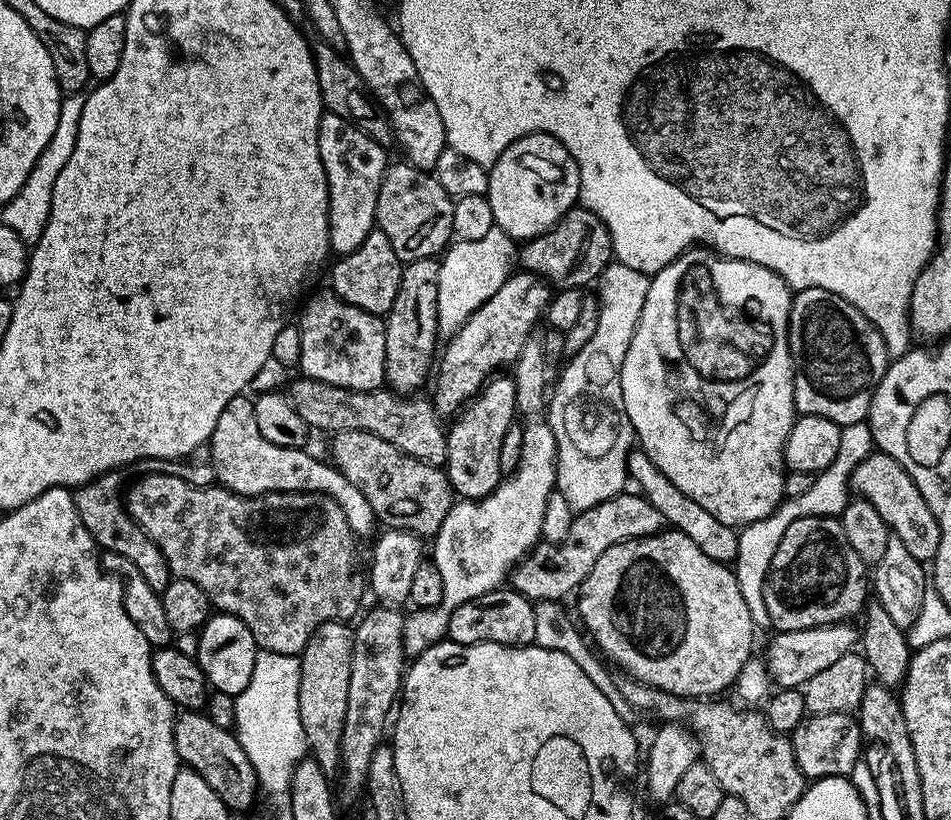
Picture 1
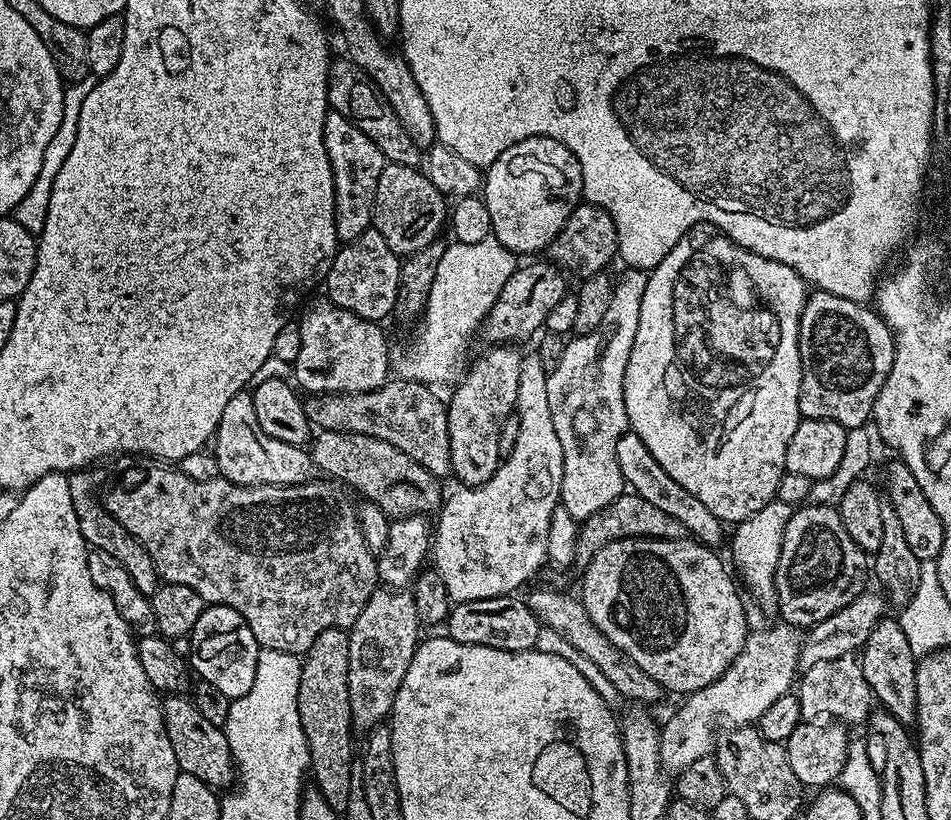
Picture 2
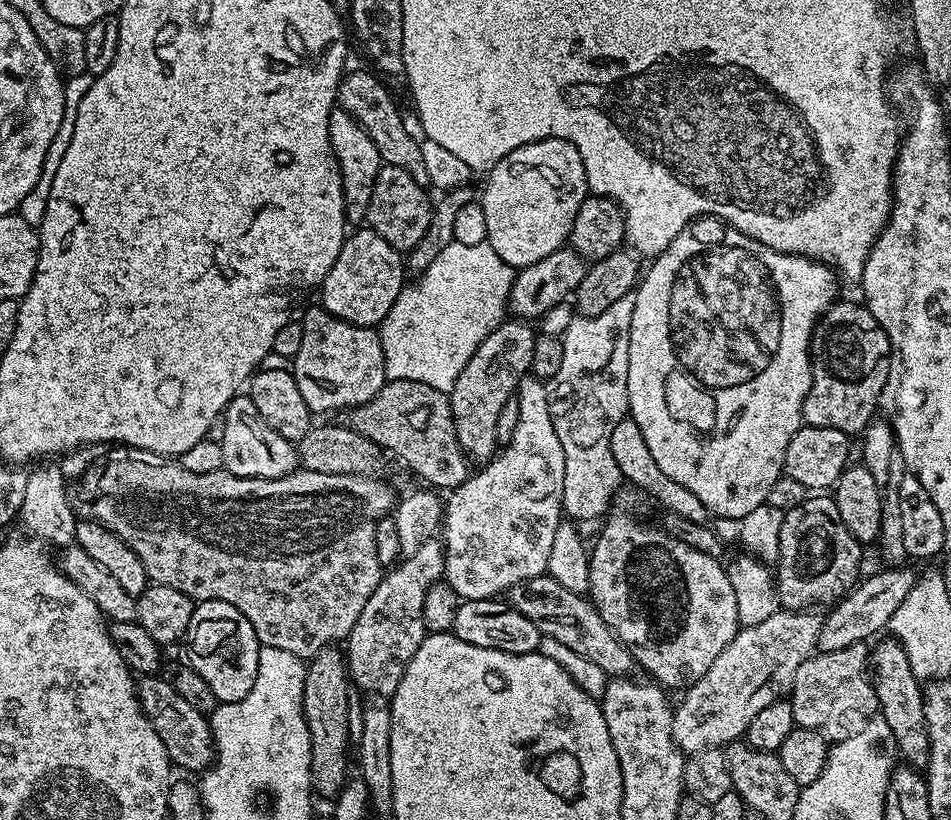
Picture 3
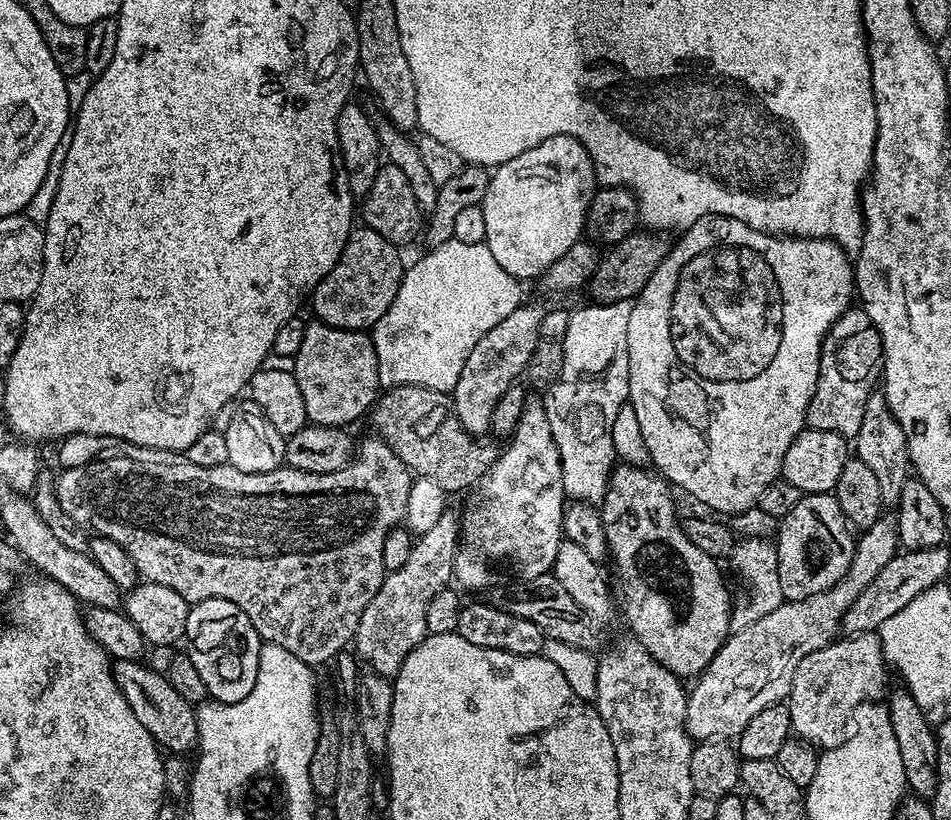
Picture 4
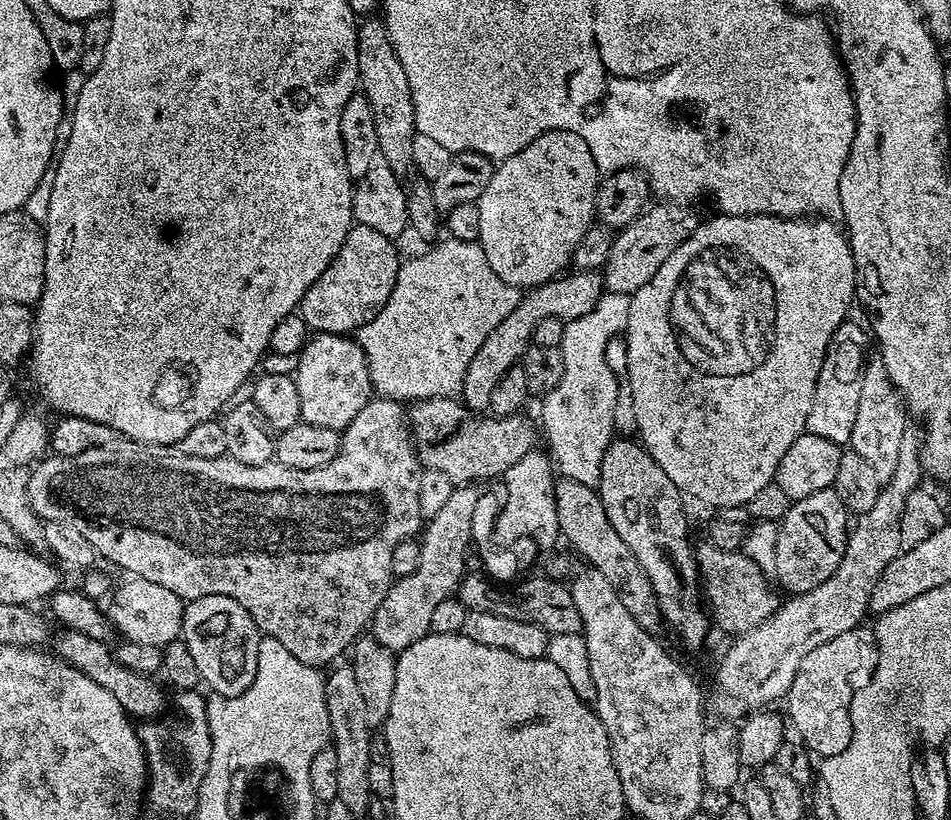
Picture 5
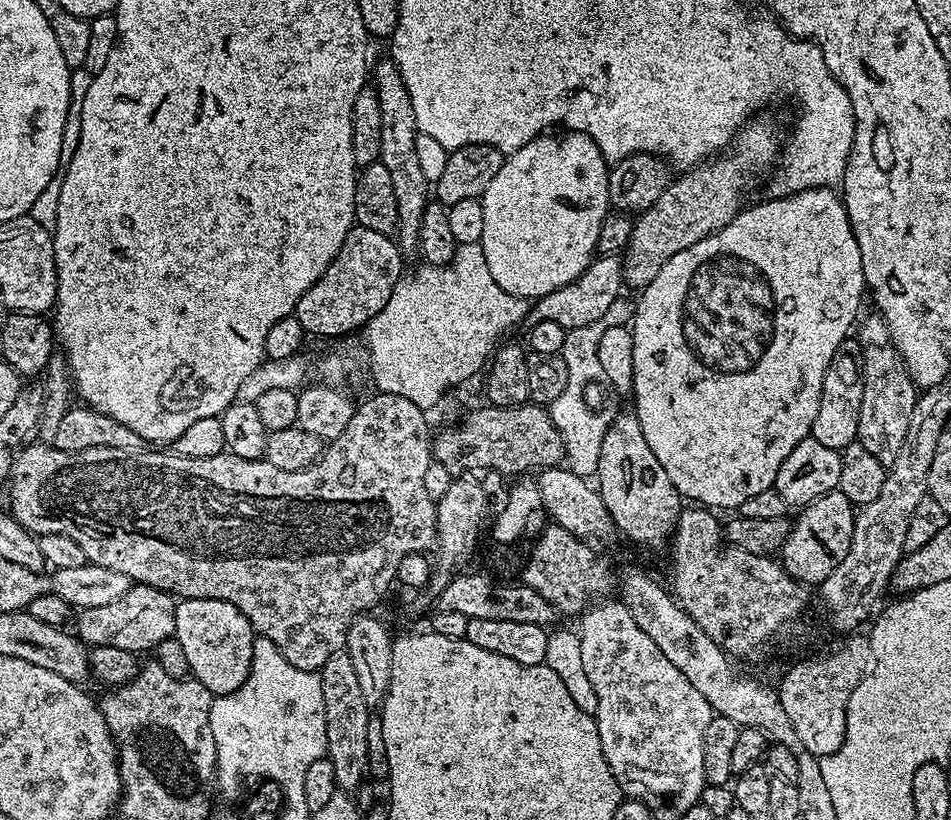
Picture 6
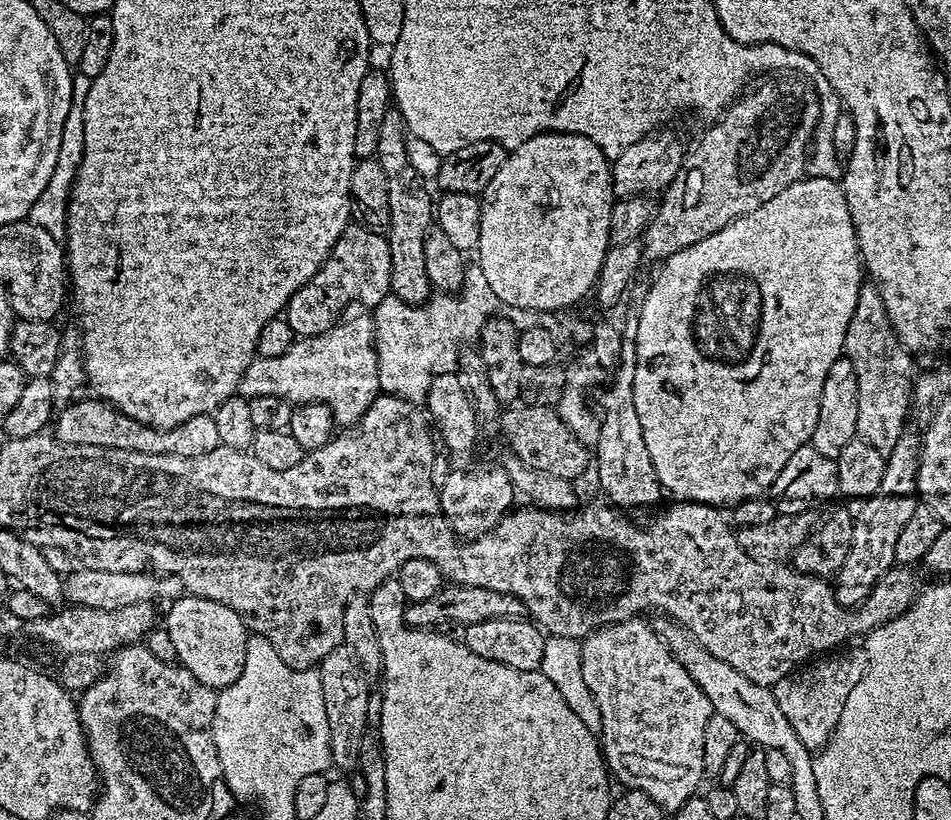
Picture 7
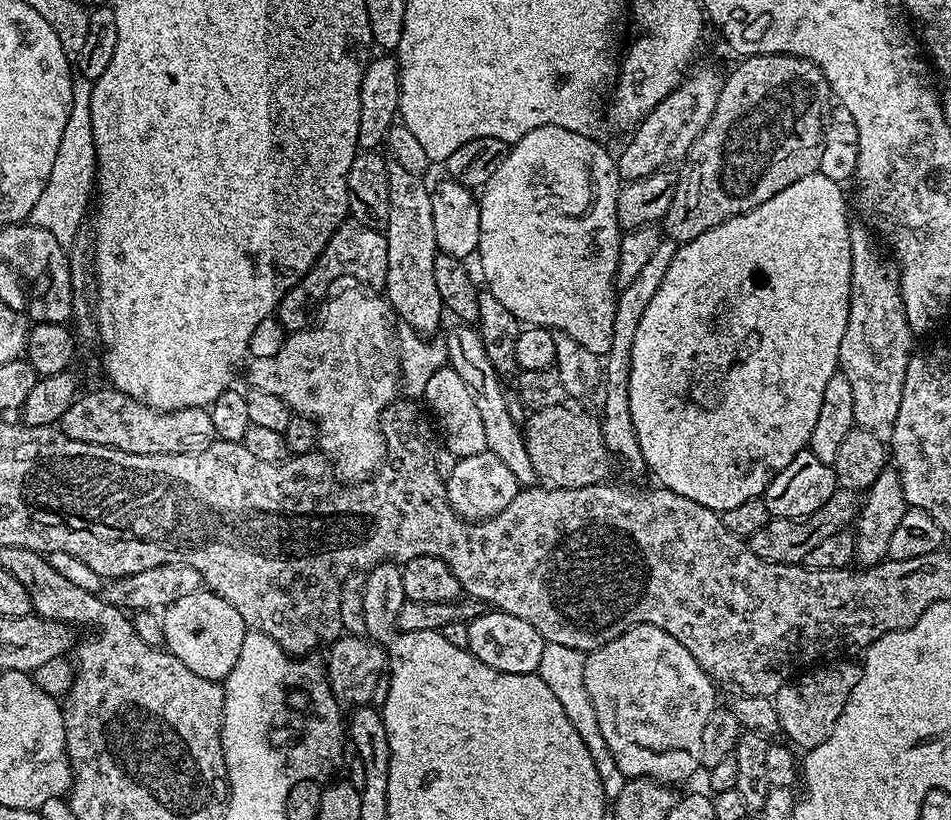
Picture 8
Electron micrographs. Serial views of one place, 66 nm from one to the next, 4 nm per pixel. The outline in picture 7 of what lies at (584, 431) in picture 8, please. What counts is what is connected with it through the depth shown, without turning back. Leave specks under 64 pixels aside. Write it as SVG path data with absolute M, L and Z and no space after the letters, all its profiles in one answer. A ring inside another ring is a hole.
M508 406L499 413L498 425L504 431L507 451L513 452L522 462L534 470L546 470L555 476L575 481L590 468L590 452L582 441L562 422L556 408L546 406Z

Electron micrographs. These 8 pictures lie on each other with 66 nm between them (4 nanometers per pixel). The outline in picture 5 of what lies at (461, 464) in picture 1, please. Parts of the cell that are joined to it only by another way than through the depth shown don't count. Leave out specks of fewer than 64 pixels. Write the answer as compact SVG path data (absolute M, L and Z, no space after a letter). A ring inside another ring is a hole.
M579 270L569 271L554 280L539 284L537 288L527 289L521 295L518 306L486 336L486 340L472 358L470 366L467 366L465 378L459 390L464 407L473 414L480 414L488 409L490 394L494 394L498 382L502 382L507 372L523 361L524 352L532 343L534 326L538 326L538 322L544 321L545 318L558 318L565 322L582 318L584 314L590 314L598 306L600 297L605 291L604 278L599 271Z

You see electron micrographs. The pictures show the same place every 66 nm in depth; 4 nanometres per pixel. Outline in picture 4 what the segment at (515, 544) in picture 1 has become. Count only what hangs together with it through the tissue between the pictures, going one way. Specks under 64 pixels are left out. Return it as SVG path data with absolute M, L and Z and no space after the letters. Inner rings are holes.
M529 394L522 406L522 418L512 431L508 449L501 451L490 470L480 479L479 484L471 489L467 497L468 505L462 508L460 517L460 549L456 551L456 571L454 580L461 589L492 588L496 564L509 560L517 568L523 579L551 573L554 566L554 554L564 539L564 509L566 497L562 486L562 462L554 434L550 434L550 422L546 422L546 410L539 395Z

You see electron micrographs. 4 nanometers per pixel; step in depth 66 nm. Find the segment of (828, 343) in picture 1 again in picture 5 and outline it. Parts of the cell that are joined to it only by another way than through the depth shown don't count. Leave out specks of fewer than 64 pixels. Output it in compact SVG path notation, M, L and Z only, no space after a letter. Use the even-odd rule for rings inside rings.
M852 323L841 324L840 329L832 336L830 346L826 350L826 358L822 362L822 370L818 374L812 409L806 418L807 432L841 446L851 445L852 442L854 422L858 419L858 401L862 395L864 365L870 356L869 333L866 328L864 333L862 325Z

